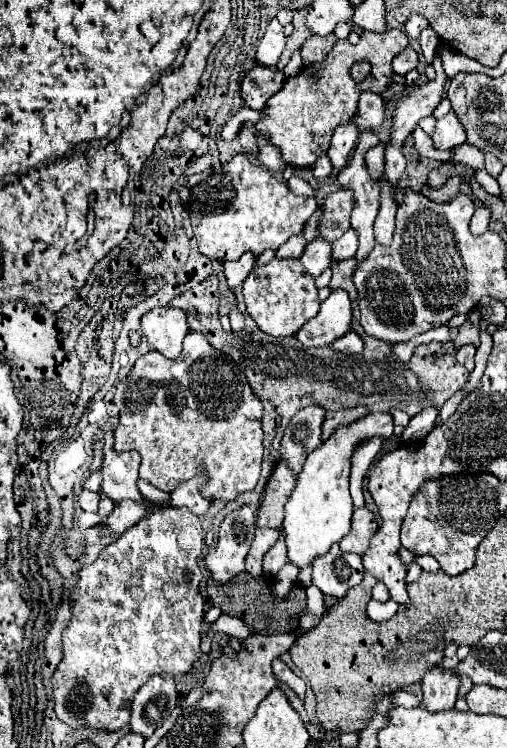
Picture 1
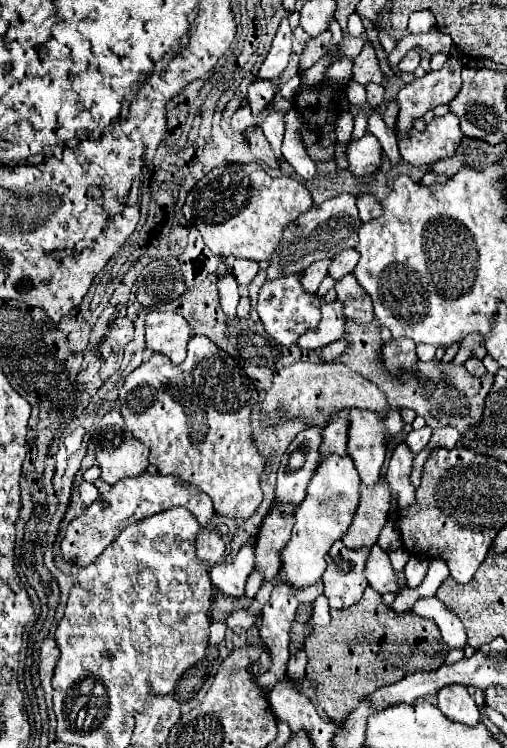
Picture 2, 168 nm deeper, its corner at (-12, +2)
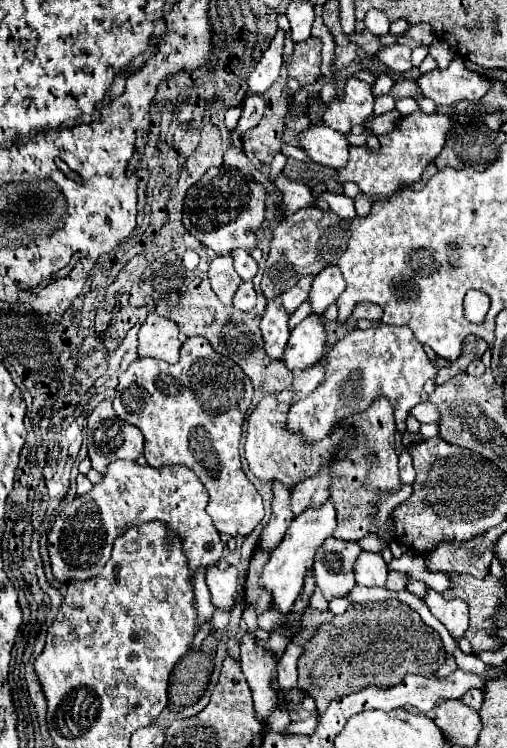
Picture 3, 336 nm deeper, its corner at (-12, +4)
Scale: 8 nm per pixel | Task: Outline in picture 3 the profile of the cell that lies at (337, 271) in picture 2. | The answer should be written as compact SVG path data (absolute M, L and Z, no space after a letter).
M328 266L324 268L324 272L320 272L314 282L312 282L312 290L310 290L310 304L312 310L316 314L324 314L326 308L344 292L346 284L344 278L340 276L340 268L336 266Z

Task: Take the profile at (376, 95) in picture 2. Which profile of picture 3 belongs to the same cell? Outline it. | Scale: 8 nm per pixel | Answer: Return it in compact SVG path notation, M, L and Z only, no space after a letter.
M348 78L340 98L330 102L330 106L326 108L324 124L328 124L332 130L344 132L344 128L350 128L350 118L362 122L368 120L372 114L374 114L372 86L368 82Z

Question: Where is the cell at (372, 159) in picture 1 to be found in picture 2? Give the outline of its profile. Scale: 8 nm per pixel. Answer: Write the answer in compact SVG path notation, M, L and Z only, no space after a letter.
M366 134L360 140L352 140L346 148L346 160L348 160L348 172L352 176L364 176L380 168L382 158L382 146L376 136Z

